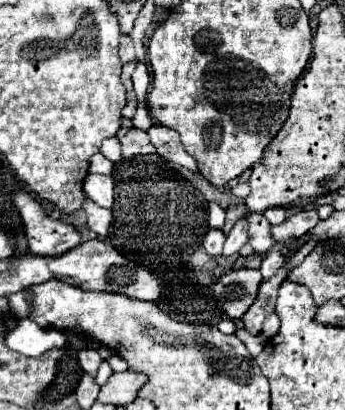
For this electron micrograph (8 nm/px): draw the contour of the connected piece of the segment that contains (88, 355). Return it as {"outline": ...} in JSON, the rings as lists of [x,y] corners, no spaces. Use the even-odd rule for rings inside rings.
{"outline":[[[84,349],[84,351],[78,353],[78,361],[80,361],[80,365],[86,373],[90,373],[92,377],[95,377],[98,367],[102,363],[102,357],[100,357],[98,349]]]}

